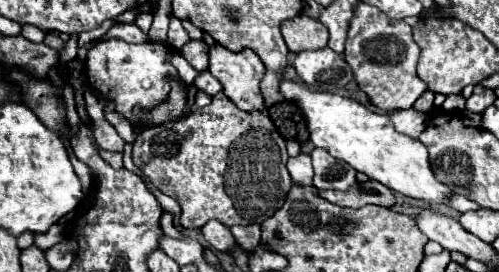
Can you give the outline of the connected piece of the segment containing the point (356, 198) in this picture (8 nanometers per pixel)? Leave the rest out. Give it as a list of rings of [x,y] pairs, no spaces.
[[[368,180],[364,184],[354,184],[352,188],[338,192],[338,190],[324,190],[322,198],[326,198],[332,204],[344,206],[344,208],[362,208],[368,204],[392,208],[396,204],[394,192],[386,188],[384,184],[378,184],[376,180]]]

